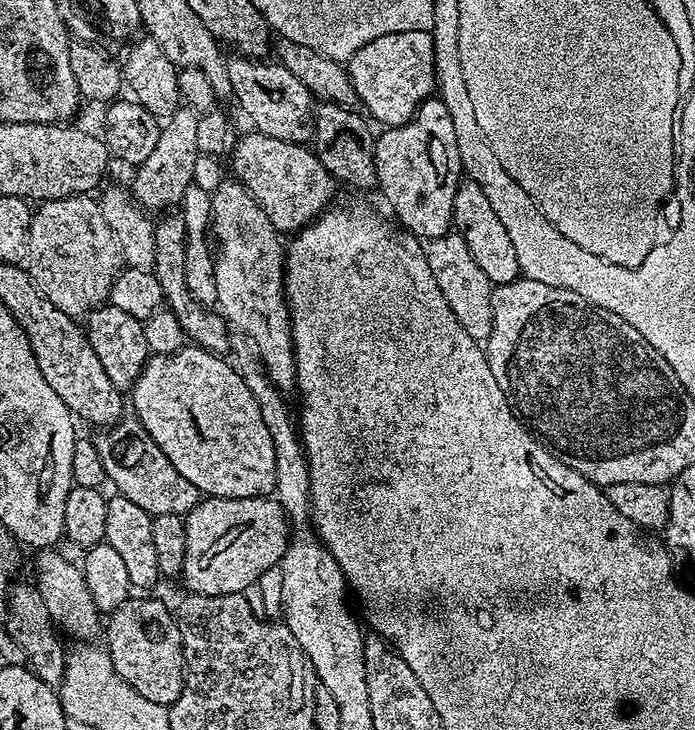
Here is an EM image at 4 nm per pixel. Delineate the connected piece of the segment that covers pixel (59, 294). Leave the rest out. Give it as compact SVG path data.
M91 195L45 200L33 211L26 271L36 289L62 314L84 318L109 303L112 284L125 267L122 246Z

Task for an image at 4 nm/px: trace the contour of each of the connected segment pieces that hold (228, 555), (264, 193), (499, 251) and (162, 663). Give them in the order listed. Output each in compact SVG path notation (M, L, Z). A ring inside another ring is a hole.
M204 498L188 513L184 525L186 562L182 583L197 596L247 593L266 570L277 567L283 560L290 539L290 521L272 498Z
M255 130L249 133L249 136L241 135L232 147L231 175L255 198L258 206L266 210L266 218L270 218L277 232L295 234L308 227L333 203L338 181L322 166L311 147L282 142L282 138L270 138L270 134Z
M470 178L461 179L458 190L454 196L454 210L452 220L455 231L470 246L470 254L474 254L474 262L482 266L482 274L490 278L493 286L509 284L521 279L518 254L515 253L514 242L510 242L510 234L506 234L506 226L502 226L498 214L490 206L490 198L482 191L482 186Z
M129 597L126 603L109 615L102 632L102 640L106 645L106 651L114 670L138 694L165 706L171 706L180 697L184 689L184 647L182 646L182 634L176 625L176 617L171 607L167 608L162 601L152 598Z

